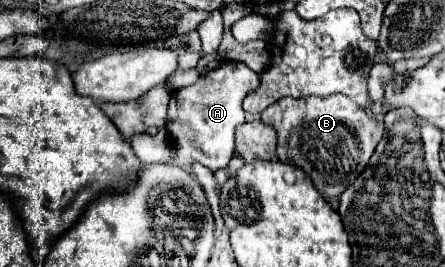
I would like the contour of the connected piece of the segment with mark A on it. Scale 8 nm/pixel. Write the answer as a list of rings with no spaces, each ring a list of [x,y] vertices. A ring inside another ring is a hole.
[[[223,59],[221,65],[199,77],[193,85],[177,89],[169,103],[167,131],[175,147],[171,163],[191,169],[193,161],[209,169],[225,169],[235,153],[235,127],[245,123],[243,99],[259,87],[259,75],[245,63]]]

